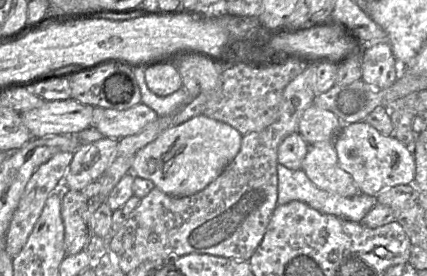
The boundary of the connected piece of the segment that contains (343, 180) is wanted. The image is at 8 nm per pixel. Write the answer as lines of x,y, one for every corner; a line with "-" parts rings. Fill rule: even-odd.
332,141
310,145
301,169
313,184
324,191
342,197
359,193
351,176
340,168

